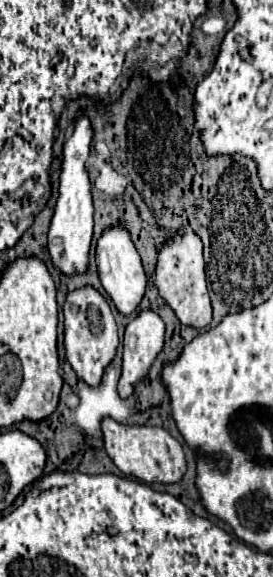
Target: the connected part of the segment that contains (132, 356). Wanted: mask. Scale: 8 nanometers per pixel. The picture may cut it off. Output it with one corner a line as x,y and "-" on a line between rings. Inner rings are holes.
143,311
125,329
123,339
123,375
119,395
131,397
135,385
149,377
149,369
165,345
165,323
153,311

